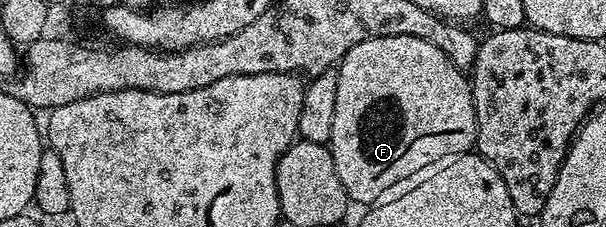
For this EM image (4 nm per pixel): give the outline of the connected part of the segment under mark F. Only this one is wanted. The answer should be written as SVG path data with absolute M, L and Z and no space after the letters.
M397 35L396 37L365 39L365 43L357 43L357 47L350 49L337 65L337 104L333 107L333 135L329 148L333 155L333 167L337 167L337 179L341 179L348 198L352 202L367 201L366 203L378 202L386 194L383 193L386 189L393 188L398 181L403 181L406 177L413 176L414 173L422 174L444 159L472 152L475 149L475 112L468 74L458 69L437 47L433 47L433 43L425 43L425 39Z

